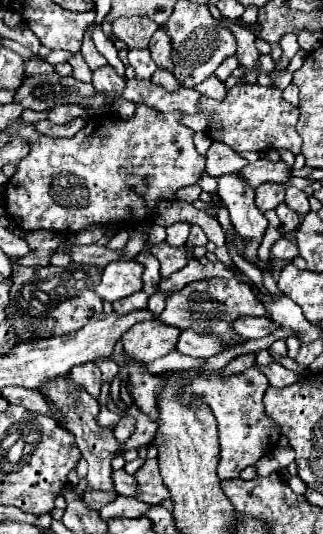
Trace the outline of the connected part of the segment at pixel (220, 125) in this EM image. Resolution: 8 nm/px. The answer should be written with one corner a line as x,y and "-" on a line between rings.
238,83
228,89
224,101
202,99
202,111
214,113
206,133
214,141
222,141
236,153
242,151
266,151
266,149
290,149
294,155
300,151
302,139
296,133
298,109
282,99
282,93
274,87
258,87

